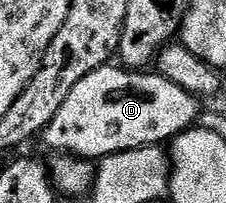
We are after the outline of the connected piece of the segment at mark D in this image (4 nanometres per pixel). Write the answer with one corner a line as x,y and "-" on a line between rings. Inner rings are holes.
108,65
89,73
89,77
77,81
77,86
73,88
73,93
69,93
65,105
57,109
57,117
53,117
53,121
49,121
49,125
43,130
41,142
52,153
102,161
108,155
116,155
122,151
166,144
182,131
192,130
201,119
199,96
181,89
181,85
173,85
173,81
161,74
147,74
151,73
144,73
139,69
124,69
119,65

